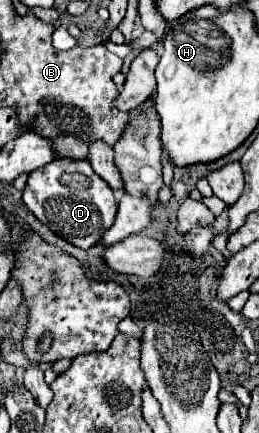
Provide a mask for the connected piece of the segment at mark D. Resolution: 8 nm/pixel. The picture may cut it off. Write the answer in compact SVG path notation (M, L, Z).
M54 160L48 166L30 174L24 194L28 210L46 224L54 234L72 242L78 248L92 248L102 240L102 234L112 226L118 202L110 186L94 174L92 166L84 160Z

